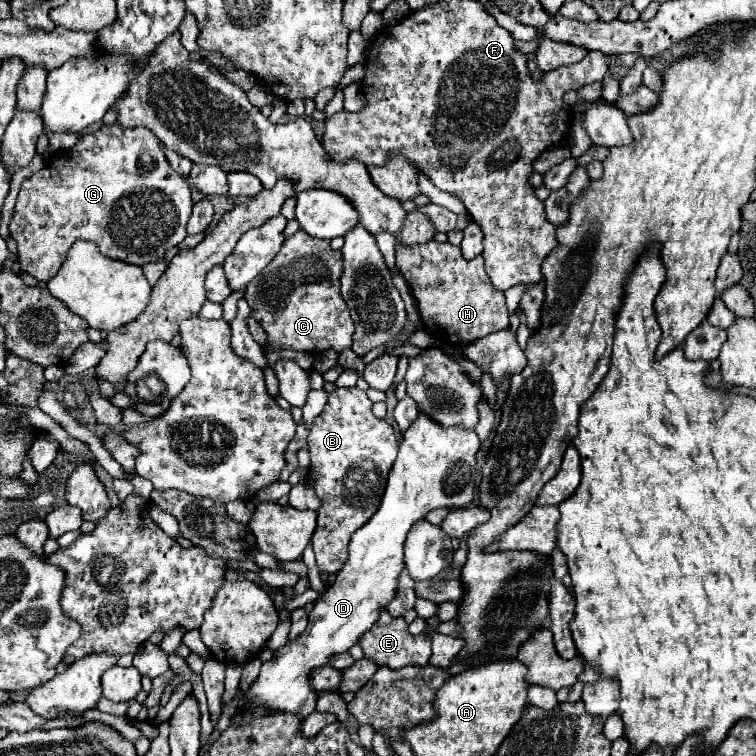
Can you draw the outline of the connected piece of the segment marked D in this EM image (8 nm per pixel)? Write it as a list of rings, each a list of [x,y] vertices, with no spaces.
[[[420,414],[416,418],[416,422],[402,436],[398,458],[396,458],[396,462],[390,470],[386,492],[384,492],[380,508],[376,510],[376,514],[362,528],[358,528],[358,532],[350,540],[348,560],[346,560],[344,568],[338,572],[334,584],[330,584],[328,590],[314,602],[314,610],[308,616],[306,630],[294,642],[288,642],[286,646],[282,646],[272,656],[270,662],[262,664],[260,676],[250,686],[250,690],[244,694],[244,704],[240,706],[240,710],[260,708],[262,714],[286,712],[286,714],[296,714],[302,720],[312,714],[312,710],[316,708],[318,692],[308,682],[310,672],[314,668],[326,666],[328,660],[334,654],[348,652],[348,648],[358,644],[360,636],[374,626],[380,612],[392,602],[392,598],[398,590],[398,576],[404,568],[404,560],[402,560],[404,542],[406,542],[406,536],[408,536],[410,528],[416,522],[424,520],[430,510],[436,510],[436,508],[456,510],[456,508],[464,508],[464,506],[470,504],[470,500],[474,496],[474,488],[476,488],[476,474],[478,474],[476,472],[476,452],[478,452],[478,448],[480,448],[480,440],[478,440],[474,430],[466,430],[466,428],[460,428],[460,426],[442,428],[440,424],[436,424],[434,420],[430,420],[424,414]]]

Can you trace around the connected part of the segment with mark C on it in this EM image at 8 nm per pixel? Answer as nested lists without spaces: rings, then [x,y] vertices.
[[[298,230],[294,236],[290,236],[272,264],[252,280],[246,288],[246,302],[252,308],[252,318],[264,328],[268,334],[268,352],[274,350],[300,350],[300,352],[326,352],[336,350],[338,354],[352,346],[352,334],[354,334],[354,322],[350,318],[350,312],[346,308],[344,298],[340,296],[340,276],[342,276],[342,252],[332,250],[328,240],[318,240],[308,236],[304,230]]]

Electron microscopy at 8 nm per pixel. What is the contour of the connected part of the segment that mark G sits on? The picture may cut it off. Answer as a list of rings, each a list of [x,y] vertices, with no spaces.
[[[114,122],[114,124],[100,126],[96,132],[80,134],[76,146],[72,146],[66,152],[56,152],[54,156],[50,156],[50,160],[46,162],[46,166],[40,172],[36,172],[30,178],[26,178],[22,182],[20,194],[16,198],[14,214],[12,214],[12,220],[10,220],[8,228],[10,228],[10,236],[18,244],[18,260],[20,260],[22,272],[32,274],[36,280],[48,282],[60,270],[60,266],[64,264],[64,260],[68,256],[68,250],[72,248],[72,244],[76,240],[92,240],[92,242],[96,242],[100,246],[100,252],[106,258],[122,260],[122,262],[136,264],[136,266],[144,266],[148,262],[156,262],[156,260],[164,258],[166,250],[170,250],[172,246],[178,246],[186,238],[186,222],[188,222],[188,216],[192,214],[192,204],[194,202],[192,202],[192,194],[190,194],[190,184],[188,184],[188,180],[184,176],[180,176],[178,172],[172,170],[172,166],[168,164],[168,160],[164,156],[164,150],[160,148],[160,140],[148,128],[124,128],[120,122]]]

